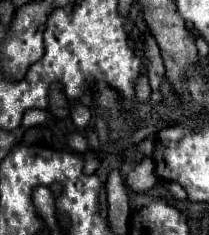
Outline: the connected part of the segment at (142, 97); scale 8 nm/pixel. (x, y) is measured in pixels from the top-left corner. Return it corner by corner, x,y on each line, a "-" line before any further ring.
140,74
134,82
134,90
136,90
136,100
138,102
146,102
148,96
150,96
150,84
148,84
148,78
146,74

